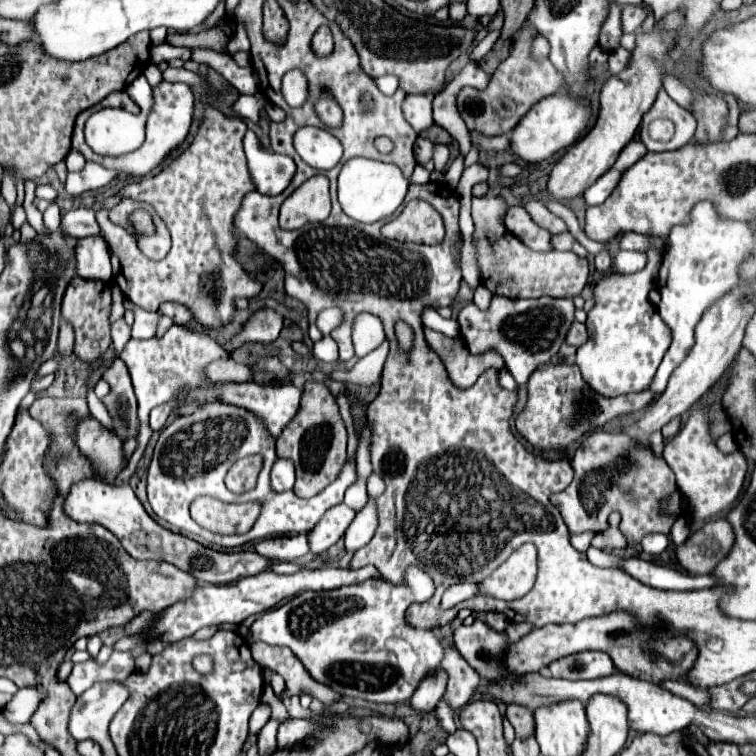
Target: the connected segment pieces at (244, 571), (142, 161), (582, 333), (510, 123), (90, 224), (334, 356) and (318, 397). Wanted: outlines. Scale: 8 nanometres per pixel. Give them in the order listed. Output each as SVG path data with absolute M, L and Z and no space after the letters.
M84 481L72 487L66 505L64 505L68 517L80 521L80 523L100 523L102 527L110 529L122 543L124 549L134 557L134 559L158 559L158 561L168 561L176 565L178 569L194 575L200 583L214 583L214 585L224 585L224 583L234 583L236 579L242 577L252 577L258 573L264 573L272 567L272 563L254 553L254 551L240 551L240 553L218 553L212 551L184 535L172 533L164 527L160 527L142 507L130 485L108 485L102 481Z
M162 81L158 87L154 87L154 107L152 111L148 113L148 121L146 121L146 141L140 149L132 151L132 153L126 153L126 155L120 155L120 157L102 157L97 155L88 147L86 139L84 139L84 123L86 119L104 109L104 107L122 107L130 113L140 113L140 107L136 107L136 103L132 103L132 99L122 91L122 93L112 93L108 95L104 101L100 101L96 107L90 107L88 111L82 111L76 119L76 127L74 127L74 135L72 135L72 149L78 149L86 159L92 159L92 161L98 161L98 163L104 163L104 167L116 167L116 171L124 171L128 175L134 175L134 177L142 177L142 175L148 175L154 167L158 167L174 149L178 149L188 131L190 131L190 125L192 125L192 119L194 119L194 93L192 89L186 85L186 83L168 83L168 81Z
M574 321L574 323L570 325L568 335L566 335L566 343L568 343L568 345L576 345L576 347L580 347L580 343L586 343L586 339L588 339L586 325Z
M524 23L524 27L514 35L514 47L512 47L510 57L504 63L500 63L488 89L478 91L474 87L462 87L460 93L456 95L458 113L470 131L476 131L484 137L504 135L516 127L516 123L530 111L530 107L534 103L564 89L566 81L550 61L532 63L532 59L528 59L532 35L536 35L536 29L528 23Z
M72 209L60 221L60 231L68 237L80 239L88 235L102 235L92 209Z
M324 337L322 341L316 341L314 347L312 347L312 353L314 353L314 357L320 359L320 361L330 361L330 363L338 361L338 347L336 347L336 343L334 343L332 339L328 339L328 337Z
M306 383L304 407L300 407L300 415L296 415L296 419L280 435L280 441L276 441L276 455L294 463L294 493L300 497L314 497L338 479L346 463L346 427L338 413L334 395L322 383Z

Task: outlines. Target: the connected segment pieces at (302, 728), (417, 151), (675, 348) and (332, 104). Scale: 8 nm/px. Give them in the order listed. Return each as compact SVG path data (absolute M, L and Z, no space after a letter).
M288 717L286 721L282 721L280 729L278 729L278 749L284 747L292 747L298 741L302 741L316 725L312 725L306 719L296 719L296 717Z
M416 141L414 143L414 159L416 163L424 165L432 159L432 153L434 153L434 145L430 141Z
M700 201L690 211L690 221L686 225L672 227L662 255L662 267L658 275L658 291L660 291L660 305L658 313L664 323L672 329L672 343L666 351L656 379L652 381L650 391L662 393L670 373L684 361L688 351L694 343L694 327L700 321L704 309L708 309L720 295L728 293L736 283L736 267L740 259L744 259L744 251L752 247L750 227L744 221L730 221L722 217L712 201Z
M324 95L316 101L316 113L320 115L320 119L326 123L326 125L340 125L342 121L342 111L338 107L338 103L330 97L330 95Z

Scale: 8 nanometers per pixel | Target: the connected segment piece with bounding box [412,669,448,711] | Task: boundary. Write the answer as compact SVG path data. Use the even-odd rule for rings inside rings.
M438 669L432 677L428 677L424 683L420 683L422 687L418 687L416 695L412 697L412 707L420 709L420 711L432 711L436 707L436 701L446 691L448 679L444 679L444 677L446 677L446 673L442 669Z

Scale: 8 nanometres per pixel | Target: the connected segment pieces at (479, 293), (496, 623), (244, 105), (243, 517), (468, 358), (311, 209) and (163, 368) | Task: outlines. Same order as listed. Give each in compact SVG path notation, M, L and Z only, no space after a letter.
M480 285L480 287L476 289L476 293L474 293L474 303L476 303L480 309L484 309L484 307L488 307L490 299L492 299L492 293L490 293L484 285Z
M488 613L488 615L486 615L486 623L488 623L494 631L504 631L504 629L508 627L506 617L500 615L500 613Z
M261 92L254 95L241 95L233 106L233 110L243 119L249 119L257 123L260 119L259 113L267 104L267 100Z
M198 497L190 505L192 519L204 529L220 535L240 535L248 532L260 515L262 503L224 503L214 497Z
M426 327L424 335L428 345L442 357L450 379L458 383L458 387L470 387L482 375L482 371L488 371L490 367L494 369L504 367L500 355L492 355L492 351L488 355L468 355L468 349L464 347L464 343L460 343L458 337L450 339Z
M314 175L304 181L280 209L280 227L298 229L306 223L324 221L330 215L330 195L328 179L324 175Z
M173 324L162 339L148 339L148 341L140 341L140 339L132 339L132 347L124 347L122 351L122 361L126 363L132 383L134 383L134 391L138 397L138 447L130 457L130 465L128 469L124 469L120 473L120 481L128 481L136 467L138 461L144 455L144 449L152 437L152 431L146 431L146 423L148 423L148 415L156 405L168 403L174 399L174 395L182 389L182 387L204 387L206 385L206 377L202 373L202 369L216 361L216 359L226 359L228 355L224 355L224 351L220 351L220 347L216 345L216 341L200 331L194 331L190 327L180 327Z

